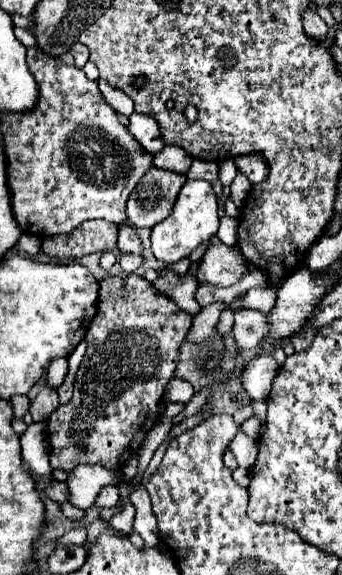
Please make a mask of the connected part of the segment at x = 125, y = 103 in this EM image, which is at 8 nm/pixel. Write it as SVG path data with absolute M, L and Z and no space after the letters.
M99 78L97 84L99 84L99 90L101 90L103 98L107 100L107 104L111 104L115 108L117 114L123 114L123 116L133 114L133 100L123 90L109 86L109 82L103 80L103 78Z

